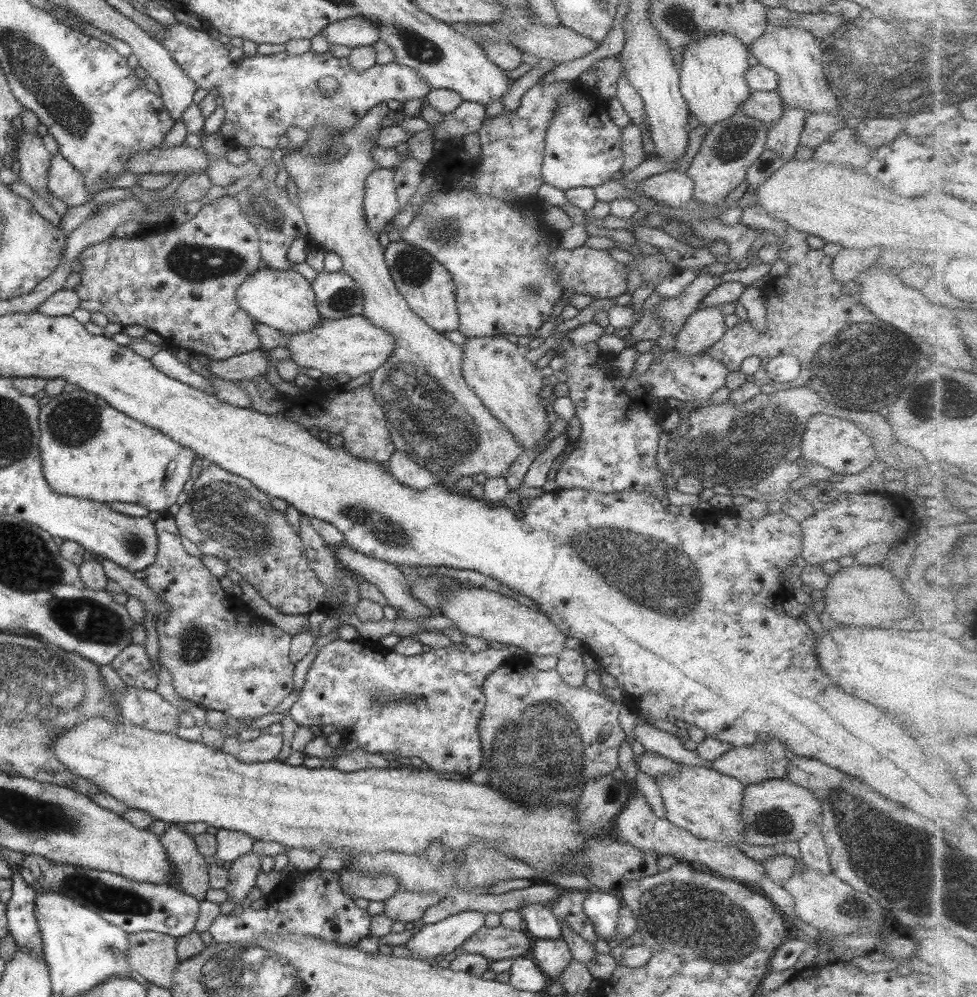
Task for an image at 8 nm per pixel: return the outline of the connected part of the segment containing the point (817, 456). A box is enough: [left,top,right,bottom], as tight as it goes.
[800,413,876,476]

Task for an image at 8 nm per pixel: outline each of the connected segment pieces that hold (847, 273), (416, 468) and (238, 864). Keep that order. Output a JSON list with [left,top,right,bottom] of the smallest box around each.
[[827,247,880,282],[386,450,442,491],[227,852,261,904]]

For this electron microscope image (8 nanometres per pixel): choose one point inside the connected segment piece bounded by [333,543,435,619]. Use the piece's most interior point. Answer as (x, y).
(387, 577)

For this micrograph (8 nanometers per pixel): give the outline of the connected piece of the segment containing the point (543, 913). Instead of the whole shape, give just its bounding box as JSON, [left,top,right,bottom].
[520,902,562,940]

